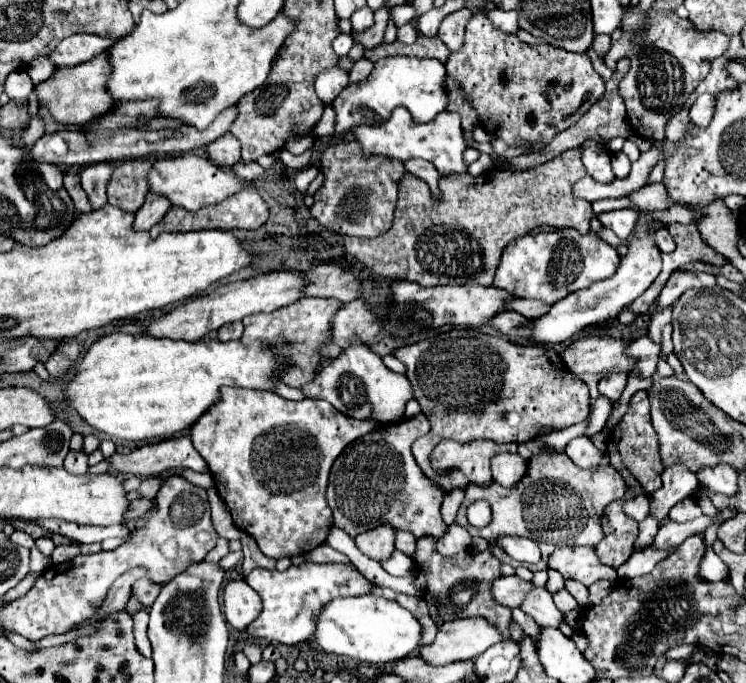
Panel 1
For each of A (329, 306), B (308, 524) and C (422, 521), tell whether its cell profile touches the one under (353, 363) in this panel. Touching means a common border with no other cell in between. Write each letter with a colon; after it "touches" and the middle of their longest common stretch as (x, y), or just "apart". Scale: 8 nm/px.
A: touches (313, 377)
B: touches (341, 412)
C: touches (391, 422)

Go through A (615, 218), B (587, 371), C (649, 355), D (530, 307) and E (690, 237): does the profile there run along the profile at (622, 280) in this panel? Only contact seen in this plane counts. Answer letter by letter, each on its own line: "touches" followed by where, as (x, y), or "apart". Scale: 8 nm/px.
A: touches (636, 222)
B: touches (574, 338)
C: apart
D: touches (544, 314)
E: touches (662, 263)

